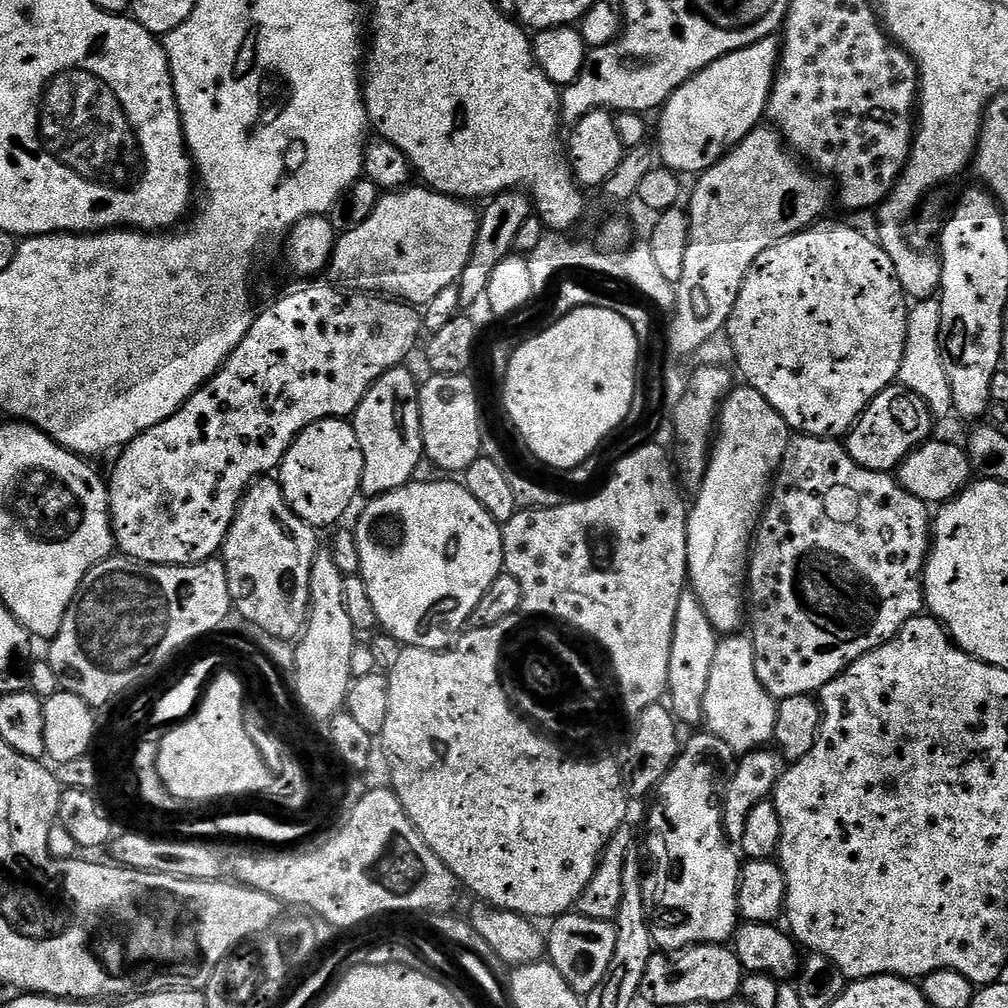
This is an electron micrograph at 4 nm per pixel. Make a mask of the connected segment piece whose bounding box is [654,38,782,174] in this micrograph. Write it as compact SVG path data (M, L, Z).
M769 38L766 40L759 40L754 42L750 46L746 46L742 50L734 50L730 54L726 54L722 58L718 58L710 66L706 66L702 71L691 76L687 82L685 82L681 88L674 90L670 99L659 109L658 115L660 115L660 129L655 129L654 140L658 145L658 156L662 161L663 167L671 168L673 172L677 174L683 174L683 172L693 172L693 174L699 174L705 172L710 166L714 166L722 159L725 154L728 153L728 149L735 148L736 145L743 142L743 140L749 136L755 128L761 127L763 118L765 119L766 113L770 108L770 97L772 95L772 84L778 79L778 65L780 63L780 50L782 44L781 41L776 41L776 38Z

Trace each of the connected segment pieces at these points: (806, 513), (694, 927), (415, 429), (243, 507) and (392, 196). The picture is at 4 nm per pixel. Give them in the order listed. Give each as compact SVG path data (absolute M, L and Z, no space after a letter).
M803 434L793 435L789 439L784 460L770 488L770 499L754 533L746 581L746 592L750 597L750 624L752 620L750 639L756 651L754 666L758 682L762 682L762 686L771 694L773 700L779 702L795 696L819 694L830 681L841 676L855 660L862 658L867 652L882 647L888 640L893 640L902 630L902 626L910 622L910 618L919 616L925 611L922 573L924 565L928 563L933 523L934 516L929 505L907 492L895 475L866 470L858 466L858 462L850 458L847 447L839 439Z
M703 735L694 737L689 744L687 741L686 747L676 757L672 768L658 785L656 805L648 816L648 840L656 844L652 848L652 856L656 859L656 889L650 892L648 925L653 945L668 954L681 952L693 944L727 945L735 937L741 919L738 890L742 860L724 833L718 792L716 796L716 772L711 768L711 756L725 755L726 749L716 736Z
M408 366L386 370L370 386L370 390L362 398L360 405L350 417L354 434L358 434L358 446L362 446L362 482L361 493L371 498L405 488L412 483L412 475L418 462L425 459L424 439L422 438L422 422L420 421L420 384Z
M261 478L249 484L228 531L228 537L224 540L222 559L232 595L233 609L242 618L246 618L253 629L261 628L264 636L292 642L308 625L310 566L318 551L316 536L317 529L292 513L292 507L286 502L284 491L275 479Z
M427 186L420 188L405 187L381 195L374 214L354 230L343 233L337 239L332 258L326 269L333 285L341 289L359 290L369 294L383 294L413 306L426 306L446 286L457 283L470 262L474 242L478 234L478 212L471 203L457 200L455 196L444 196Z

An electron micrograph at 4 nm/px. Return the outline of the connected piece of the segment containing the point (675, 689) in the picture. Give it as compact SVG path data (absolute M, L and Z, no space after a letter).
M686 590L680 595L678 614L674 618L674 638L670 650L670 674L668 675L667 707L681 725L700 724L704 719L704 699L706 682L710 682L710 670L714 666L714 654L718 643L716 628L706 618L702 602L698 602L695 592Z

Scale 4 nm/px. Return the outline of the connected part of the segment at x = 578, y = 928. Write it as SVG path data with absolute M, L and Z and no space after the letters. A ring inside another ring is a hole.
M579 914L557 916L546 932L546 956L578 994L587 994L606 978L610 958L614 958L615 927L609 921L586 918Z

